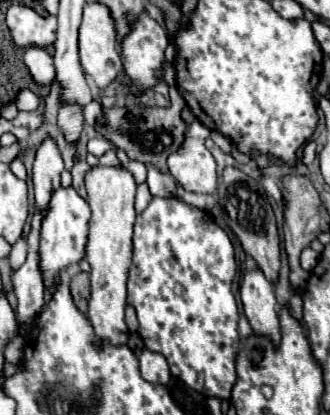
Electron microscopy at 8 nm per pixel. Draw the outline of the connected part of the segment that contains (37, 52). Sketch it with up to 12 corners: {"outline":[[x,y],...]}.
{"outline":[[38,47],[24,53],[36,83],[52,83],[54,59]]}

